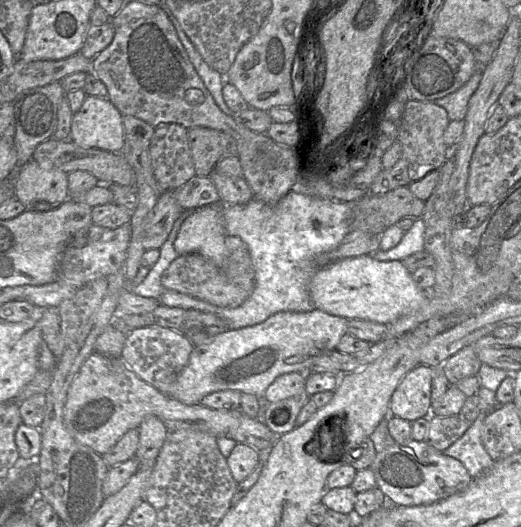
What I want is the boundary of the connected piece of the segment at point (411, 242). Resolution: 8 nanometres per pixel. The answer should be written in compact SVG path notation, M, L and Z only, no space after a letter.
M416 218L413 226L404 233L401 241L393 248L382 251L377 250L372 255L379 261L399 260L420 252L424 249L425 223L421 218Z

